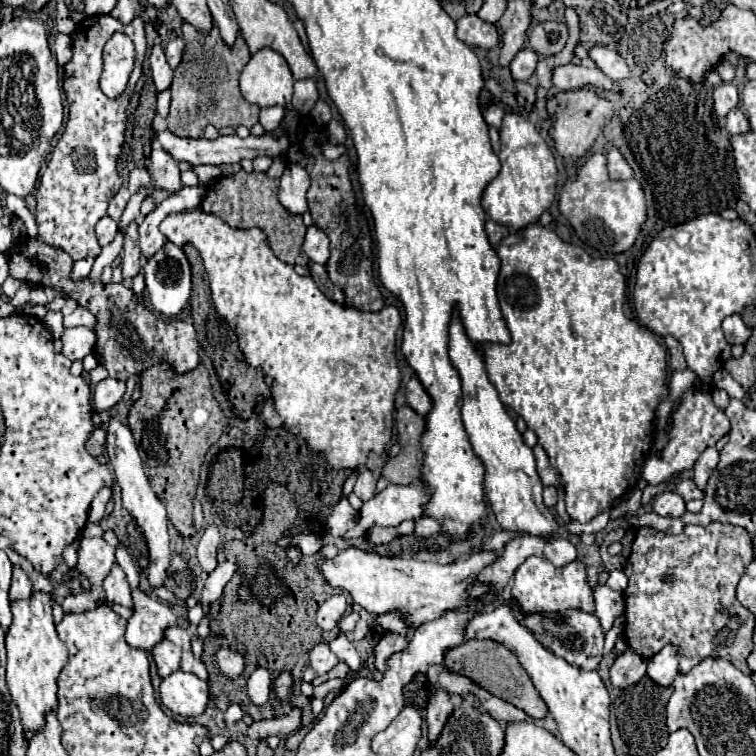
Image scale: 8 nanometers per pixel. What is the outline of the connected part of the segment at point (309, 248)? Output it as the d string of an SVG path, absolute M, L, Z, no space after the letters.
M310 225L308 231L306 231L306 241L304 241L302 249L312 261L324 265L330 257L330 239L320 227Z

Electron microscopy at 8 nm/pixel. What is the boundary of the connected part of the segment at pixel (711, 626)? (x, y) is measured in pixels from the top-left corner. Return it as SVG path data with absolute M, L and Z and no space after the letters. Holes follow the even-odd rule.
M712 521L710 525L688 525L680 535L666 535L654 527L640 527L636 539L632 543L632 553L624 565L624 573L628 575L628 587L624 591L626 601L626 623L624 637L630 649L638 655L650 659L664 645L678 647L680 655L680 673L688 673L694 665L698 665L706 657L726 659L736 669L746 675L752 675L746 665L746 657L752 653L752 633L754 633L754 615L738 603L736 585L746 569L746 565L754 559L752 537L746 529ZM670 575L672 581L664 581Z

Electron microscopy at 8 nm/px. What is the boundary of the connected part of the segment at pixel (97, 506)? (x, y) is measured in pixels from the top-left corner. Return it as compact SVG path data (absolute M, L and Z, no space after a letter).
M108 487L100 489L96 493L96 497L92 499L92 505L90 505L90 521L92 523L98 523L102 519L102 513L104 513L104 501L102 501L102 495L112 495L112 491Z

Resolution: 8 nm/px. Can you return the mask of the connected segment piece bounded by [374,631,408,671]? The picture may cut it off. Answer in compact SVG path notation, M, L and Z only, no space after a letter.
M392 631L382 633L380 643L374 647L374 653L376 653L376 669L378 671L384 671L386 669L386 657L390 657L390 653L394 653L398 649L406 649L406 645L408 645L408 641L406 641L404 635L392 633Z

